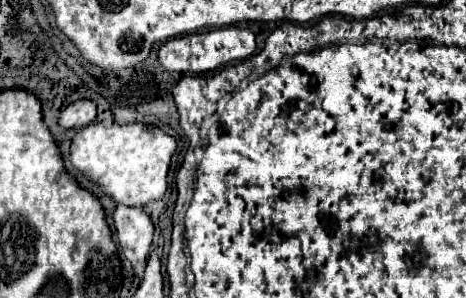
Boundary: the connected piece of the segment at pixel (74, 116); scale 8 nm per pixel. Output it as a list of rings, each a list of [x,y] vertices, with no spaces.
[[[78,100],[74,104],[70,104],[62,114],[58,124],[66,130],[70,128],[84,128],[88,124],[92,124],[96,118],[96,104],[90,100]]]

